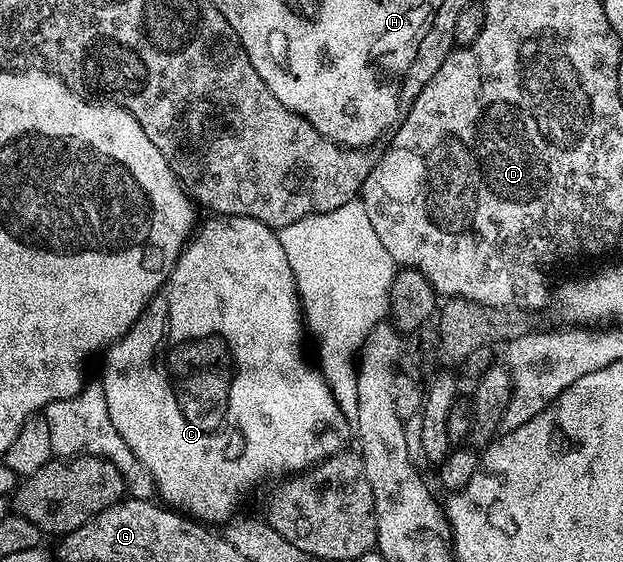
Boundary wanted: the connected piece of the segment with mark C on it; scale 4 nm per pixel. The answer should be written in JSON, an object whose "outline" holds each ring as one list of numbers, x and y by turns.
{"outline":[[217,216,209,219,213,220,207,221,202,228,200,225,186,240,171,274,165,279,163,287,153,295,153,300,144,314,133,323,125,336,105,349,105,361,101,364,99,383,103,386,107,414,111,414,115,430,119,430,124,442,127,442,127,446,134,452,135,458,152,474,156,495,168,507,188,514,198,521,225,522,238,511,236,508,244,502,245,495,264,476,288,478,342,451,346,447,345,439,348,436,350,439,351,425,344,420,343,410,339,410,339,402,335,402,325,380,321,379,320,371,314,367,311,360,309,365,309,360,305,357,307,329,301,314,301,301,297,298,295,278,291,274,291,262,287,262,287,254,283,254,280,235,255,218]]}

